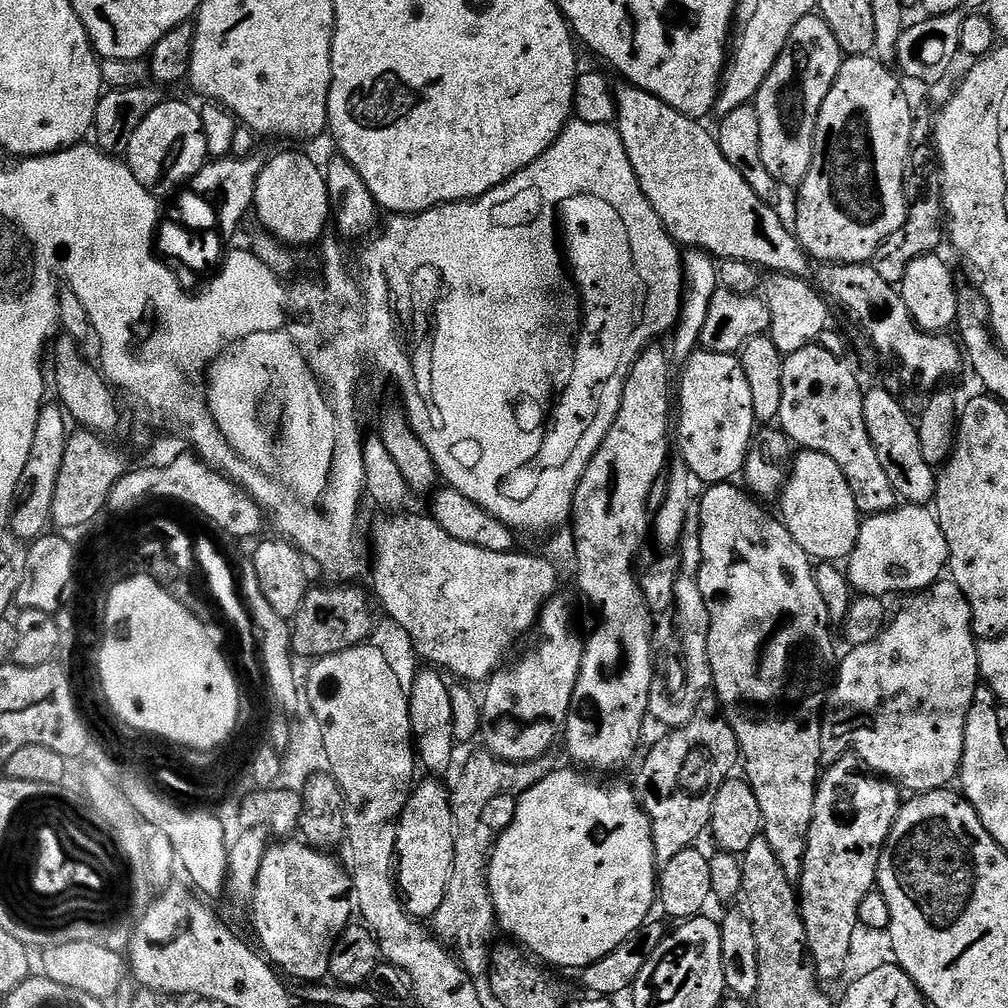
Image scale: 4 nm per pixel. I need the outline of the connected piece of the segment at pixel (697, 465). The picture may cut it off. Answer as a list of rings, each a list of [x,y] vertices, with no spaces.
[[[697,350],[690,359],[683,361],[680,372],[680,400],[678,396],[678,410],[680,406],[680,421],[675,421],[674,424],[674,444],[680,447],[678,452],[679,459],[686,462],[686,466],[690,466],[690,470],[694,470],[694,474],[698,474],[698,478],[702,478],[705,486],[714,484],[726,484],[735,481],[745,471],[745,464],[747,462],[748,451],[753,444],[754,433],[758,428],[758,421],[754,414],[754,397],[750,395],[750,382],[746,382],[746,372],[742,370],[740,365],[740,357],[736,354],[718,354],[717,352],[706,352]]]

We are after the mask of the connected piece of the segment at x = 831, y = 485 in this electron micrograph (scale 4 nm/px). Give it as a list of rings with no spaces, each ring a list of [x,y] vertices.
[[[803,450],[797,451],[795,456],[778,496],[779,515],[790,530],[794,542],[798,542],[798,546],[802,546],[802,550],[813,561],[847,561],[858,542],[862,523],[862,514],[858,510],[854,494],[842,470],[838,470],[838,462],[834,462],[834,458]]]

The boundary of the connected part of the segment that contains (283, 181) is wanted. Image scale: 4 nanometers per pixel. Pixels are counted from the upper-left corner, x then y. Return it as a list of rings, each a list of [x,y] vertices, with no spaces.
[[[282,152],[263,163],[255,183],[254,214],[265,231],[292,248],[314,243],[332,214],[324,171],[302,152]]]

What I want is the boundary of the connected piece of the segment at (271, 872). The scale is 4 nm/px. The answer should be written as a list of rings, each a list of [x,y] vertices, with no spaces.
[[[288,838],[283,842],[273,843],[262,858],[262,870],[258,870],[258,882],[254,886],[254,898],[250,905],[252,924],[256,927],[256,936],[260,939],[259,947],[263,955],[285,977],[308,980],[304,982],[320,982],[329,975],[328,967],[332,961],[336,940],[343,934],[344,929],[349,927],[351,920],[348,919],[352,912],[354,916],[354,904],[350,899],[354,885],[349,869],[345,865],[344,869],[332,854],[297,840]]]

